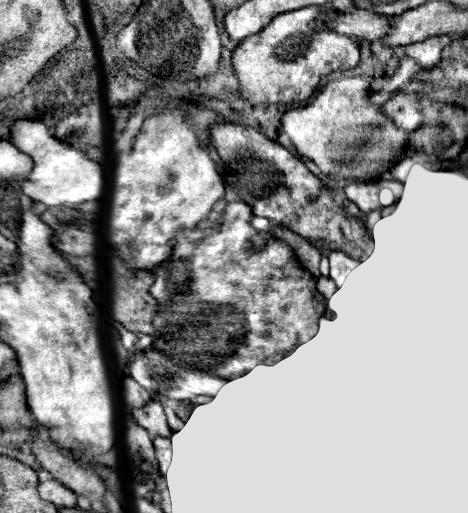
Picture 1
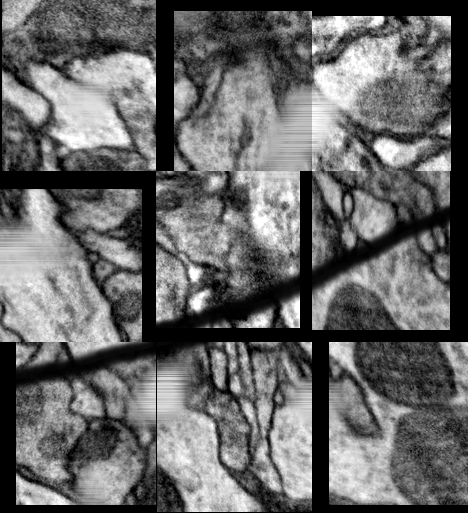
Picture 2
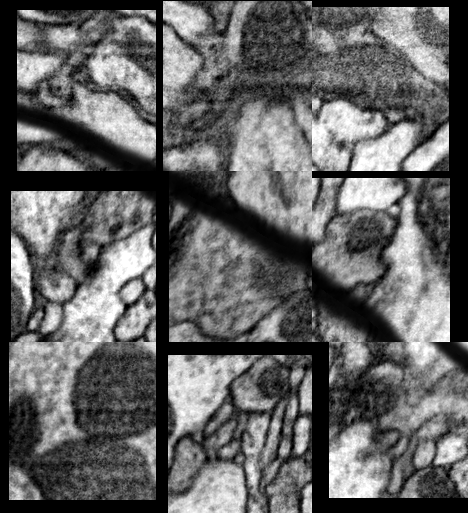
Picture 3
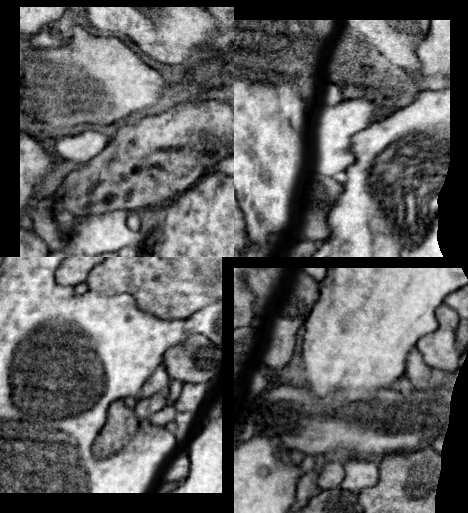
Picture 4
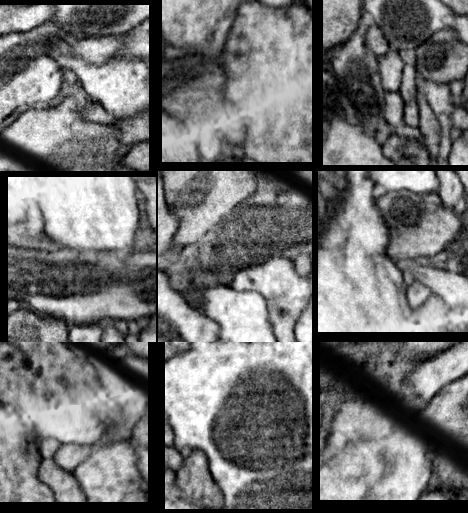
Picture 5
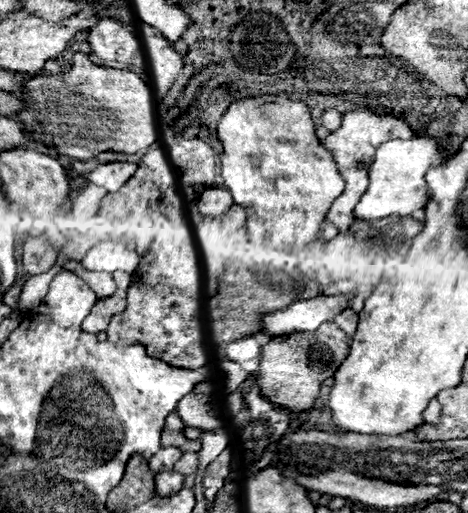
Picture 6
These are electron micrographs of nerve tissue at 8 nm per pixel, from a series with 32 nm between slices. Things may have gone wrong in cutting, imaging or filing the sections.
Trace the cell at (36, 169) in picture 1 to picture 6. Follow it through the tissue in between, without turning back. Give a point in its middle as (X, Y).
(397, 188)

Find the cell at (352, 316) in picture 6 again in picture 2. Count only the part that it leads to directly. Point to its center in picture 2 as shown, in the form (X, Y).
(102, 270)

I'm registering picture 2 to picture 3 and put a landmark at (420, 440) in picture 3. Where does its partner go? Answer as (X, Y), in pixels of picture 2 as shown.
(119, 390)

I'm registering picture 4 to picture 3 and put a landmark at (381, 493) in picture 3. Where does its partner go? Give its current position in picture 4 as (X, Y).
(284, 510)

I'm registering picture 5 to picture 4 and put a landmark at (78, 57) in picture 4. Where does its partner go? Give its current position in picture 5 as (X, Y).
(63, 132)

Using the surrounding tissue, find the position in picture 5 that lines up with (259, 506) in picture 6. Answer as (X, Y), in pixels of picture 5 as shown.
(344, 151)

